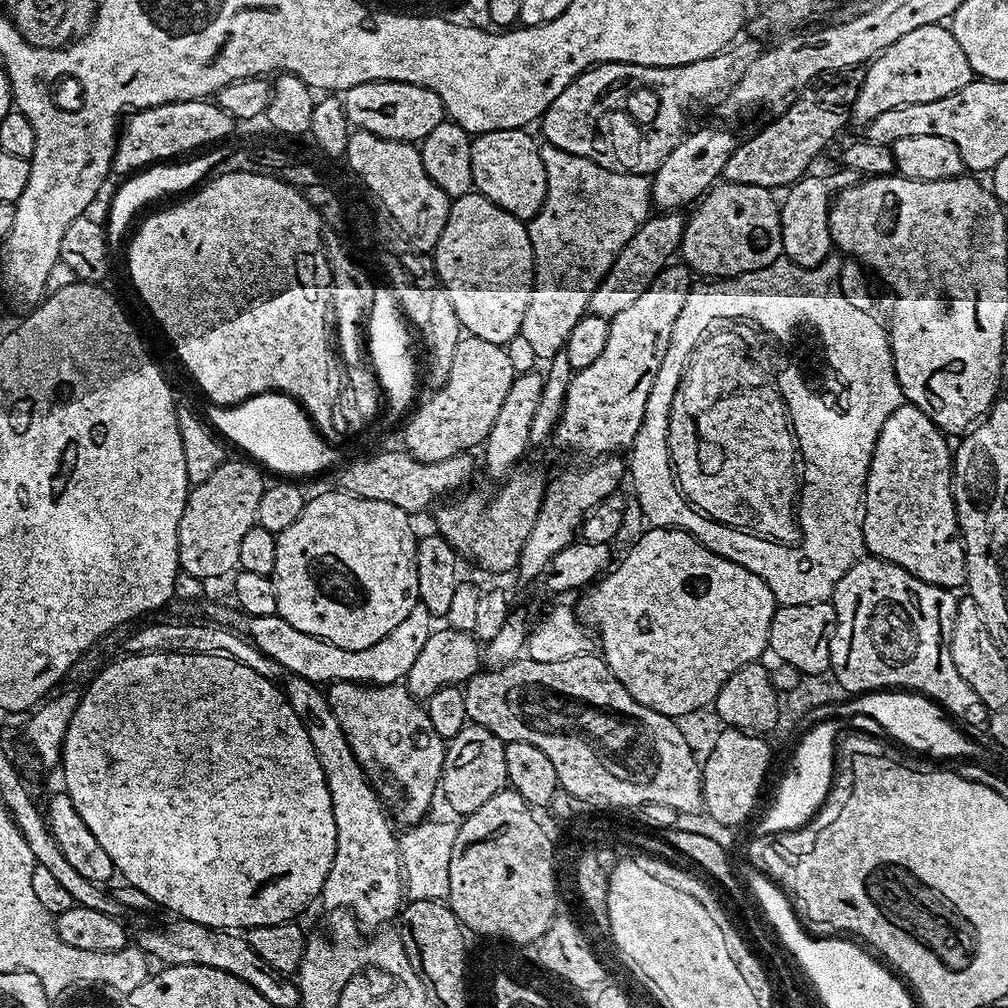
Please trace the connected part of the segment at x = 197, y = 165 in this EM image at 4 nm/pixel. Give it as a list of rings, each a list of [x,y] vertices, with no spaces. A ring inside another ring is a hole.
[[[218,146],[189,158],[149,165],[147,168],[141,169],[139,172],[127,177],[121,183],[123,185],[117,190],[112,200],[108,212],[108,220],[106,219],[105,232],[109,243],[116,244],[116,241],[121,238],[128,224],[142,206],[166,194],[180,192],[174,194],[177,195],[191,191],[211,173],[213,166],[226,158],[228,153],[229,149],[227,147]]]

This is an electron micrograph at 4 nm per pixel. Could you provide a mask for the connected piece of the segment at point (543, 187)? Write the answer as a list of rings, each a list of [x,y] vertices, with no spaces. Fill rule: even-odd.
[[[522,128],[481,132],[470,150],[473,189],[525,222],[542,209],[547,190],[546,167],[539,156],[541,145],[530,133]]]

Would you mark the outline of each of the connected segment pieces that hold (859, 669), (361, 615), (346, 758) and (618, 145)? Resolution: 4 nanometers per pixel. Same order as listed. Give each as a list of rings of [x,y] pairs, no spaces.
[[[871,554],[865,555],[857,560],[854,566],[850,566],[850,570],[846,570],[846,574],[836,583],[836,589],[833,590],[830,597],[830,603],[836,607],[836,629],[834,638],[830,642],[831,675],[845,687],[849,694],[863,694],[877,690],[907,690],[910,693],[923,694],[928,699],[935,701],[949,717],[955,718],[961,725],[987,725],[990,709],[982,702],[982,698],[978,698],[978,694],[974,694],[974,690],[970,690],[970,686],[966,686],[966,678],[962,678],[962,674],[958,674],[958,669],[954,667],[954,658],[950,658],[950,634],[954,626],[957,599],[957,593],[951,588],[939,588],[930,582],[922,582],[922,578],[914,578],[914,574],[902,570],[902,566],[898,566],[894,562],[879,560]]]
[[[343,490],[335,491],[324,492],[313,500],[311,497],[305,503],[302,514],[298,514],[298,522],[286,526],[286,530],[282,530],[277,535],[276,561],[271,575],[278,598],[276,610],[278,615],[286,618],[286,622],[290,622],[290,626],[294,626],[294,630],[302,630],[302,634],[317,636],[334,646],[342,646],[346,650],[366,650],[366,646],[374,646],[374,642],[386,638],[386,634],[390,634],[390,630],[394,630],[394,626],[398,626],[398,622],[402,622],[406,614],[410,614],[410,610],[414,610],[414,606],[419,601],[418,566],[416,565],[418,536],[412,533],[412,524],[408,521],[411,520],[409,513],[398,510],[398,506],[381,500],[358,498]]]
[[[289,675],[287,679],[282,684],[284,697],[288,699],[290,710],[298,714],[298,722],[302,722],[306,738],[310,738],[310,746],[314,746],[318,766],[322,766],[322,774],[330,790],[330,806],[334,810],[334,862],[330,862],[330,874],[326,874],[319,899],[324,900],[328,908],[340,908],[336,910],[351,914],[365,929],[379,929],[387,925],[384,924],[387,920],[397,919],[406,896],[397,829],[386,811],[382,796],[380,800],[379,794],[372,789],[369,773],[358,762],[354,750],[350,750],[342,722],[334,718],[325,689],[301,676]]]
[[[743,40],[710,58],[682,66],[642,66],[626,62],[593,64],[583,74],[576,76],[570,86],[566,86],[566,90],[562,90],[558,98],[554,98],[554,102],[550,102],[538,124],[538,128],[544,131],[543,139],[558,150],[588,158],[590,162],[606,170],[651,177],[658,166],[666,162],[666,154],[670,154],[670,150],[674,150],[674,146],[678,146],[678,142],[689,131],[688,111],[695,104],[700,104],[719,92],[727,93],[740,81],[740,75],[748,69],[754,57],[760,55],[761,45],[756,45],[752,40]]]

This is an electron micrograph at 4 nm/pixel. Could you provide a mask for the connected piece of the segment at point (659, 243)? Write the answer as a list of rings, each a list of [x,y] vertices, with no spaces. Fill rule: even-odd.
[[[676,210],[657,211],[649,215],[648,219],[640,225],[640,229],[630,238],[630,242],[626,242],[626,246],[618,250],[618,258],[614,258],[614,266],[610,266],[598,290],[594,290],[590,295],[588,312],[593,316],[611,318],[622,314],[622,310],[627,310],[640,295],[646,294],[654,278],[658,278],[660,271],[668,267],[673,257],[679,253],[685,223],[685,217]]]

